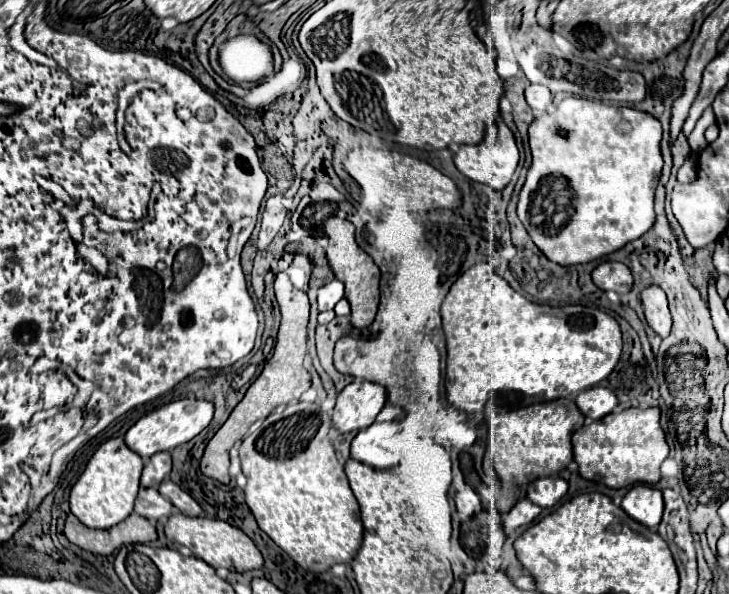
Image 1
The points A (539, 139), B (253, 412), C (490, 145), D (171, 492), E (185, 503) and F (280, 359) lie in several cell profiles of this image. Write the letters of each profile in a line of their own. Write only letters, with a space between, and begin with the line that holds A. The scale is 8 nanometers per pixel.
A
B F
C
D E

